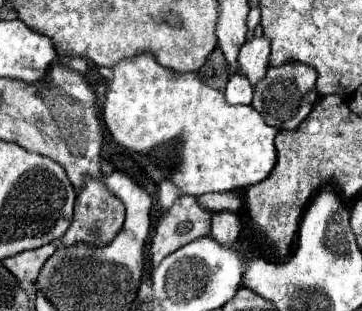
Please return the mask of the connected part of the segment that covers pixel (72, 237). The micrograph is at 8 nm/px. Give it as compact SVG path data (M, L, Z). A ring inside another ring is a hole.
M87 177L85 187L77 195L77 201L75 201L73 223L71 223L71 227L67 229L67 233L63 235L61 241L65 243L65 247L71 247L77 241L83 241L91 247L103 247L105 243L109 243L119 233L119 229L123 227L123 221L125 221L125 207L113 193L109 193L105 189L103 177L99 177L99 179Z

